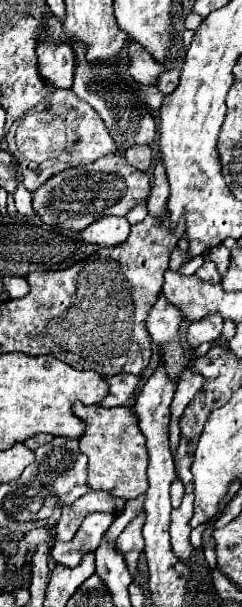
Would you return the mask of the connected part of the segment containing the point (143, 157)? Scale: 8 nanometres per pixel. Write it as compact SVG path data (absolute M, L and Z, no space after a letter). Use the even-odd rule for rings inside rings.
M145 145L132 146L125 153L125 158L129 164L143 172L151 167L153 161L152 151Z

